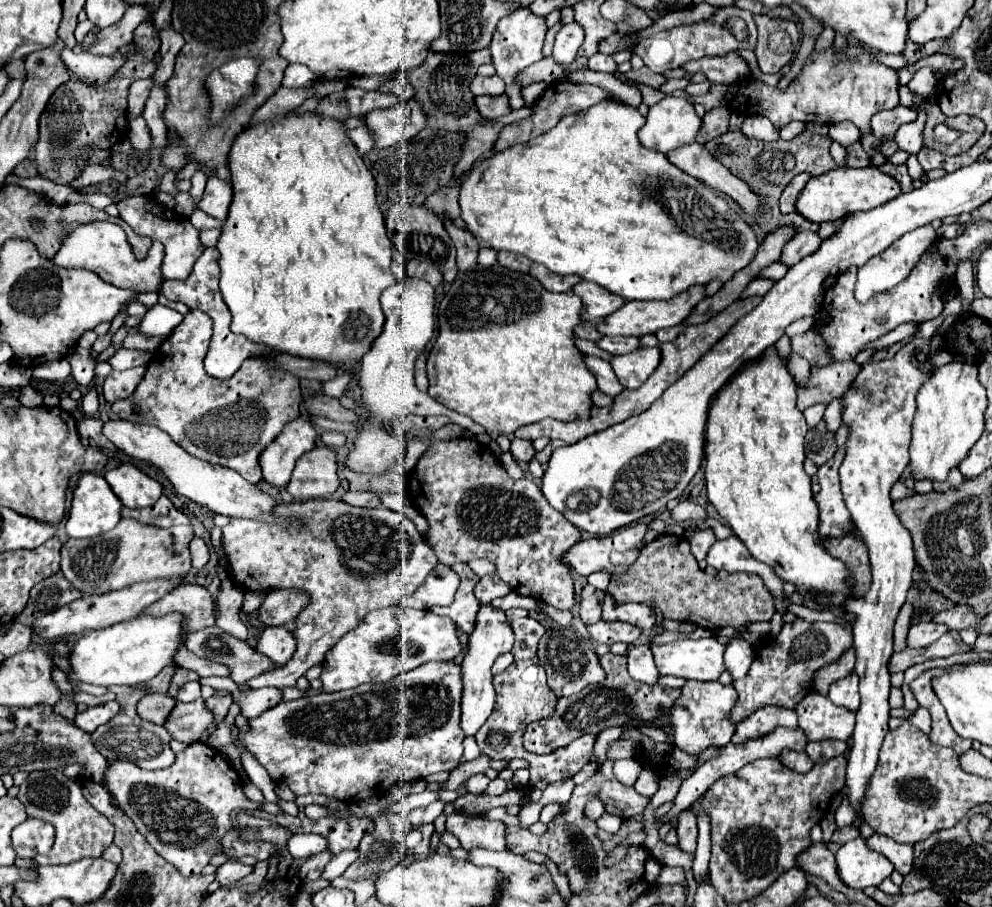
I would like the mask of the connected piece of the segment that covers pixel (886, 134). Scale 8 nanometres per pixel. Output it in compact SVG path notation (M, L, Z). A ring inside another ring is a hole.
M898 105L896 109L892 111L880 111L872 117L872 133L880 139L880 141L888 141L892 139L892 127L898 127L902 123L910 123L914 113L902 105Z

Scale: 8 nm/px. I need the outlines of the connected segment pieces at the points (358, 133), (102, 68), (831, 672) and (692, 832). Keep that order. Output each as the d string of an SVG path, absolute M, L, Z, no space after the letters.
M366 126L350 129L350 131L348 131L348 137L352 139L352 143L354 143L356 149L360 151L360 155L368 153L368 151L375 146L372 134Z
M72 49L62 51L64 53L64 61L70 67L70 71L74 73L76 79L80 79L82 83L96 83L96 85L104 85L108 79L112 79L112 73L124 65L124 55L114 53L114 55L104 55L104 57L96 57L90 53L74 53Z
M850 649L850 651L840 659L840 663L822 667L820 673L816 673L814 691L818 691L820 695L828 695L828 687L830 687L834 681L846 677L852 669L854 669L854 649Z
M692 809L680 813L676 817L678 821L678 827L676 827L676 833L678 833L678 843L680 843L680 849L686 851L686 853L694 853L696 851L696 837L698 837L698 827L696 827L696 813Z

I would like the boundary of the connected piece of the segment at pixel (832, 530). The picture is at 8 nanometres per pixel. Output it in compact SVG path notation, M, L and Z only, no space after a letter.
M840 447L836 455L826 461L818 469L818 481L820 481L820 493L814 495L818 507L820 507L820 535L822 537L844 537L844 535L854 535L860 537L860 533L854 529L850 513L844 505L840 483L838 483L838 467L844 459L846 449Z

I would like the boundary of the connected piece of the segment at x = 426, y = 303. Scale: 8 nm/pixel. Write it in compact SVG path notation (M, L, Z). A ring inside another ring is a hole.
M406 277L396 285L384 289L380 303L386 315L384 331L374 341L372 351L362 359L360 371L360 389L362 405L368 409L368 421L372 425L362 427L354 439L354 449L346 457L346 467L354 473L372 473L384 475L396 461L404 459L406 443L396 439L392 433L392 423L410 413L418 415L448 415L450 411L436 403L430 395L420 393L414 385L414 361L424 345L432 339L434 333L434 289L424 279Z

